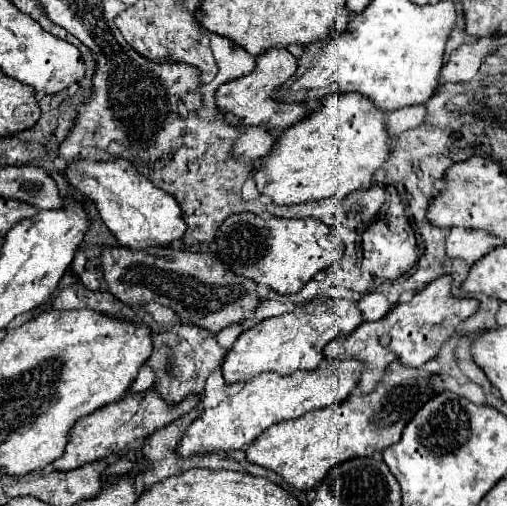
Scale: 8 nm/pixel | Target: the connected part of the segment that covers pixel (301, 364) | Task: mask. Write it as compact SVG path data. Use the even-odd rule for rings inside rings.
M315 298L297 306L293 312L285 312L273 318L267 318L255 324L251 330L243 332L233 348L227 352L223 362L223 378L227 384L249 380L261 372L277 372L277 374L293 374L297 370L313 370L319 368L325 360L325 346L353 332L363 322L363 312L355 298Z

